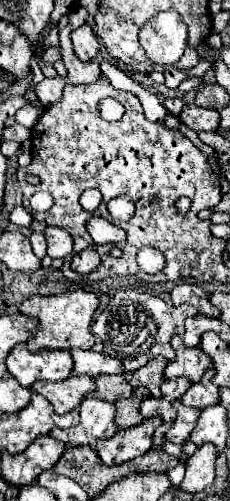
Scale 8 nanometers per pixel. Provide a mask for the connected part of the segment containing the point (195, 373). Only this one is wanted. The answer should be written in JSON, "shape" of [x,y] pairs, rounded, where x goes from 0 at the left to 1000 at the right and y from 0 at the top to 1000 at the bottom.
{"shape":[[[783,671],[748,675],[748,695],[765,699],[765,719],[730,723],[713,754],[817,754],[826,766],[870,762],[878,747],[913,735],[922,715],[904,715],[904,707],[887,707],[870,695],[800,695]]]}

